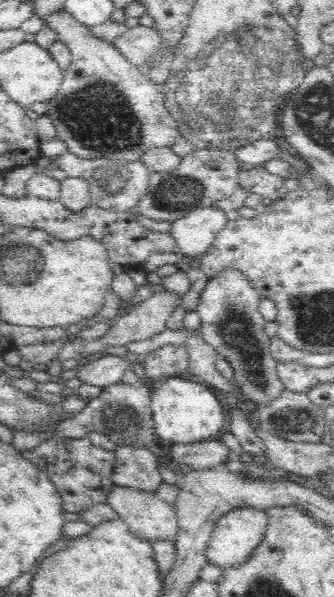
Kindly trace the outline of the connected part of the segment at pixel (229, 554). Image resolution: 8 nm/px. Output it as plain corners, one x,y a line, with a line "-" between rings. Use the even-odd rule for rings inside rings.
233,508
215,524
205,550
206,558
219,567
240,564
262,540
266,524
268,516
260,508

